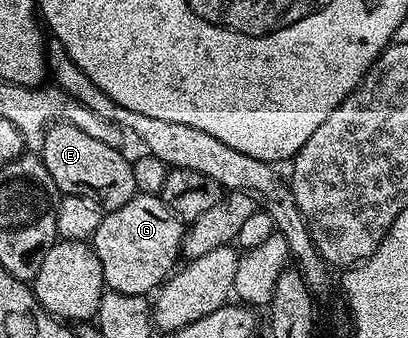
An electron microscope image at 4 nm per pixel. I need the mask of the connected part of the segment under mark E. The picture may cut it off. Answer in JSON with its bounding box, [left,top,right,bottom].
[39,123,138,210]

